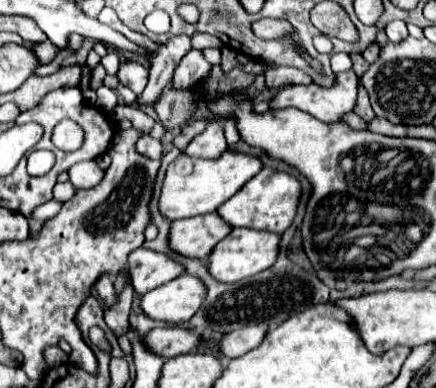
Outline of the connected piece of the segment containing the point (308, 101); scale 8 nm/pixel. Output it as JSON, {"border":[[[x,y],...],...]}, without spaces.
{"border":[[[347,70],[347,72],[337,74],[337,84],[333,88],[321,88],[317,84],[307,84],[307,86],[293,84],[293,86],[279,88],[277,94],[269,102],[269,108],[271,110],[281,110],[281,108],[293,106],[293,108],[299,108],[303,112],[309,112],[311,116],[319,118],[321,122],[329,122],[331,124],[331,122],[339,122],[345,114],[353,112],[355,100],[357,100],[357,86],[359,86],[357,74],[353,70]]]}

